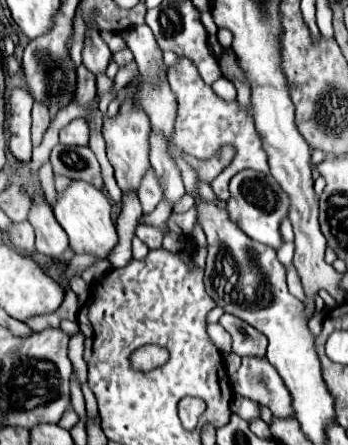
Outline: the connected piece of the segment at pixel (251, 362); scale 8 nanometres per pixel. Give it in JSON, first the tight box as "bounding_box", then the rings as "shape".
{"bounding_box":[231,357,293,417],"shape":[[[242,357],[241,365],[231,382],[235,394],[265,405],[275,417],[293,415],[291,395],[266,357]]]}

